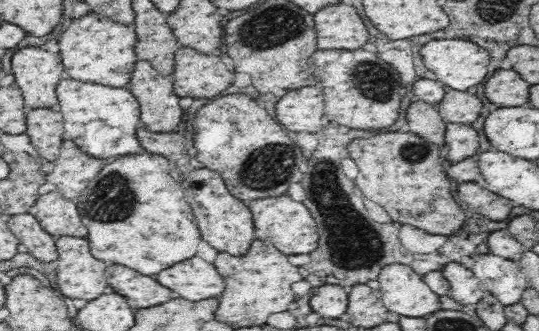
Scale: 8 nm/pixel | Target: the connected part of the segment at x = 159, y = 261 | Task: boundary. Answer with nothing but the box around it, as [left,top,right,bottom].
[75,152,201,275]

